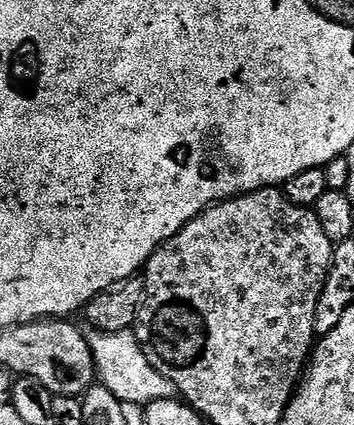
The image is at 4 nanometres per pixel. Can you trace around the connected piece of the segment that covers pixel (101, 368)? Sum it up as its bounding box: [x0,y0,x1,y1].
[87,330,175,407]

